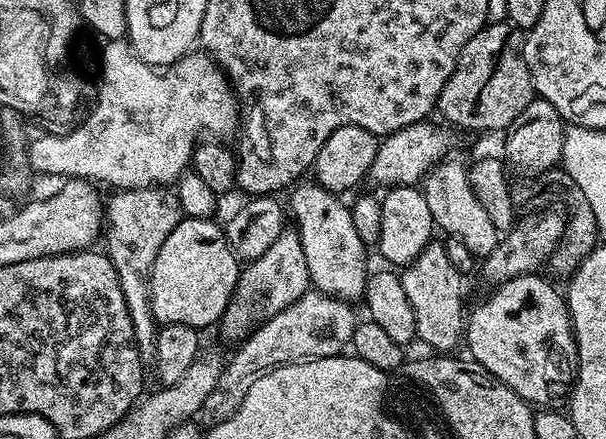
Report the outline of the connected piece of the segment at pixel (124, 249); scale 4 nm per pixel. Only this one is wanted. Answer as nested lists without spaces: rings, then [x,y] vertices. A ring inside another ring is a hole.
[[[153,186],[150,188],[125,188],[123,190],[116,190],[111,193],[112,197],[107,197],[106,207],[104,210],[104,227],[102,229],[103,243],[108,243],[106,247],[106,255],[110,258],[110,262],[114,266],[114,270],[118,270],[118,280],[122,282],[122,292],[126,298],[126,306],[130,314],[130,322],[132,323],[132,339],[137,348],[140,349],[141,357],[148,358],[156,351],[156,335],[158,333],[158,321],[152,312],[152,295],[150,294],[150,278],[154,270],[154,258],[158,258],[158,250],[162,250],[162,242],[166,242],[166,238],[170,238],[170,230],[174,230],[174,226],[178,226],[182,219],[182,211],[180,208],[179,198],[177,193],[168,186]]]

